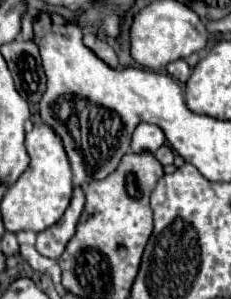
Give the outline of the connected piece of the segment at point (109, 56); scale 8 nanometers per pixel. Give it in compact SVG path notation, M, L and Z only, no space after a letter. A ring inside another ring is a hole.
M86 33L84 35L84 45L90 47L102 61L106 61L110 67L118 67L118 57L116 51L112 49L112 45L104 39L98 39L98 35L94 33Z

